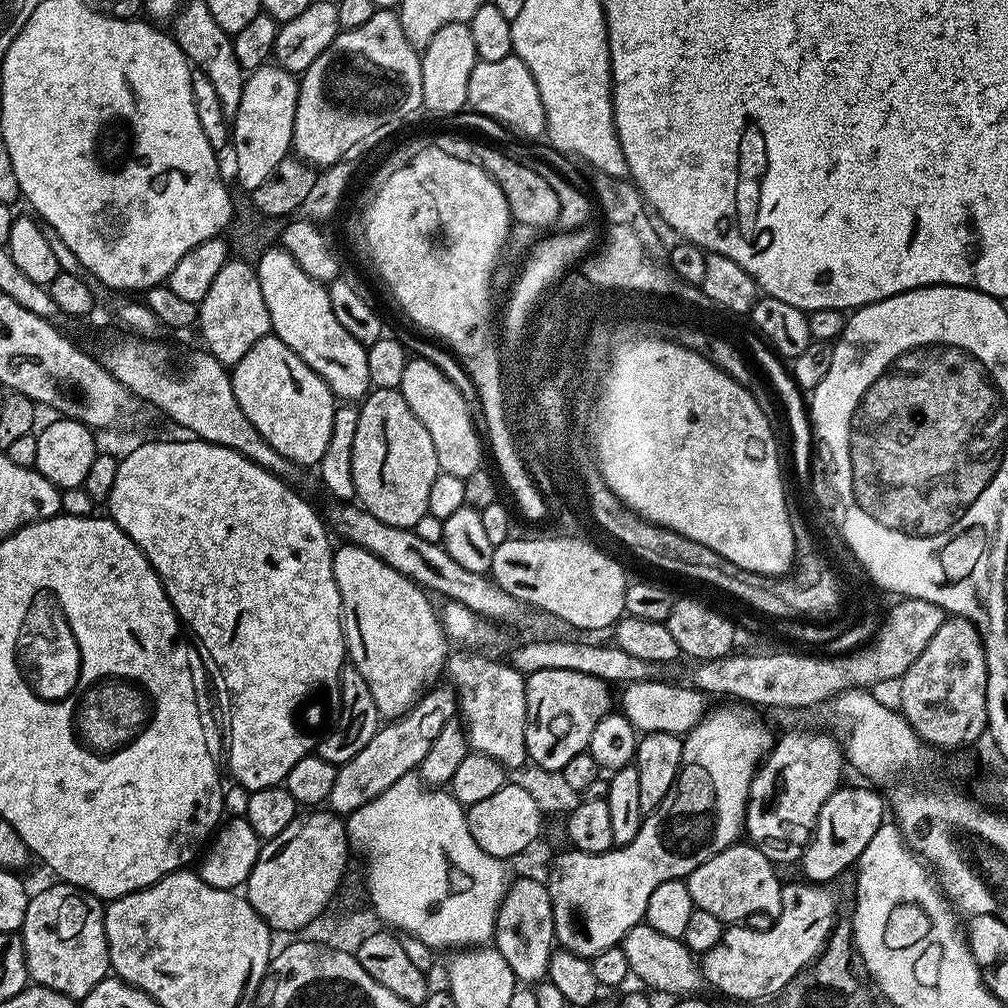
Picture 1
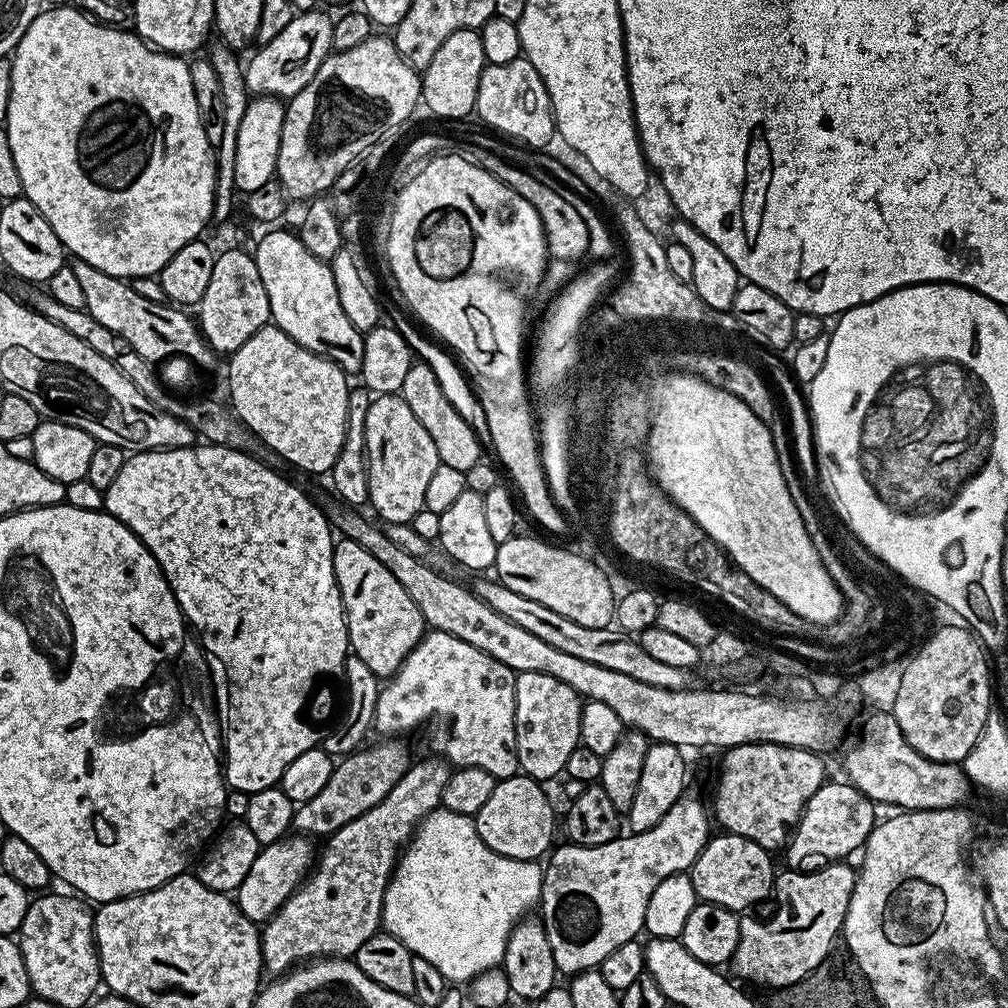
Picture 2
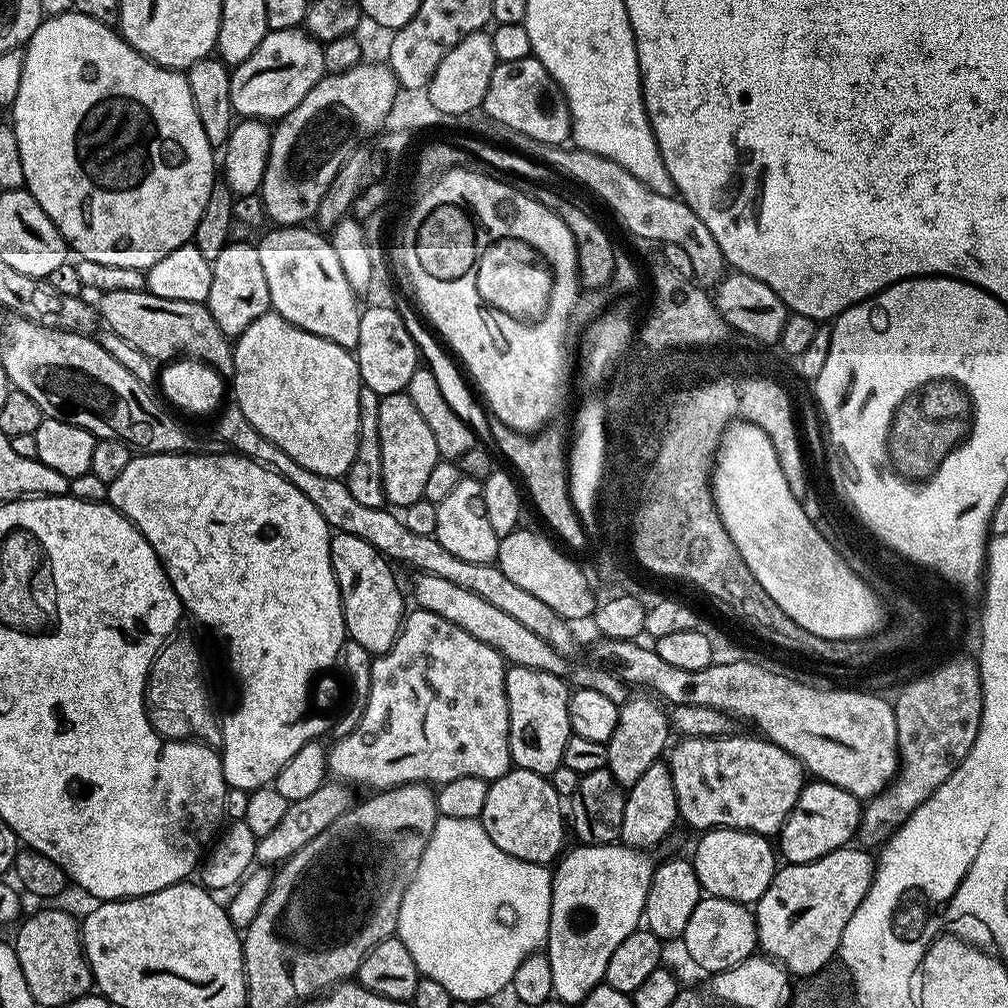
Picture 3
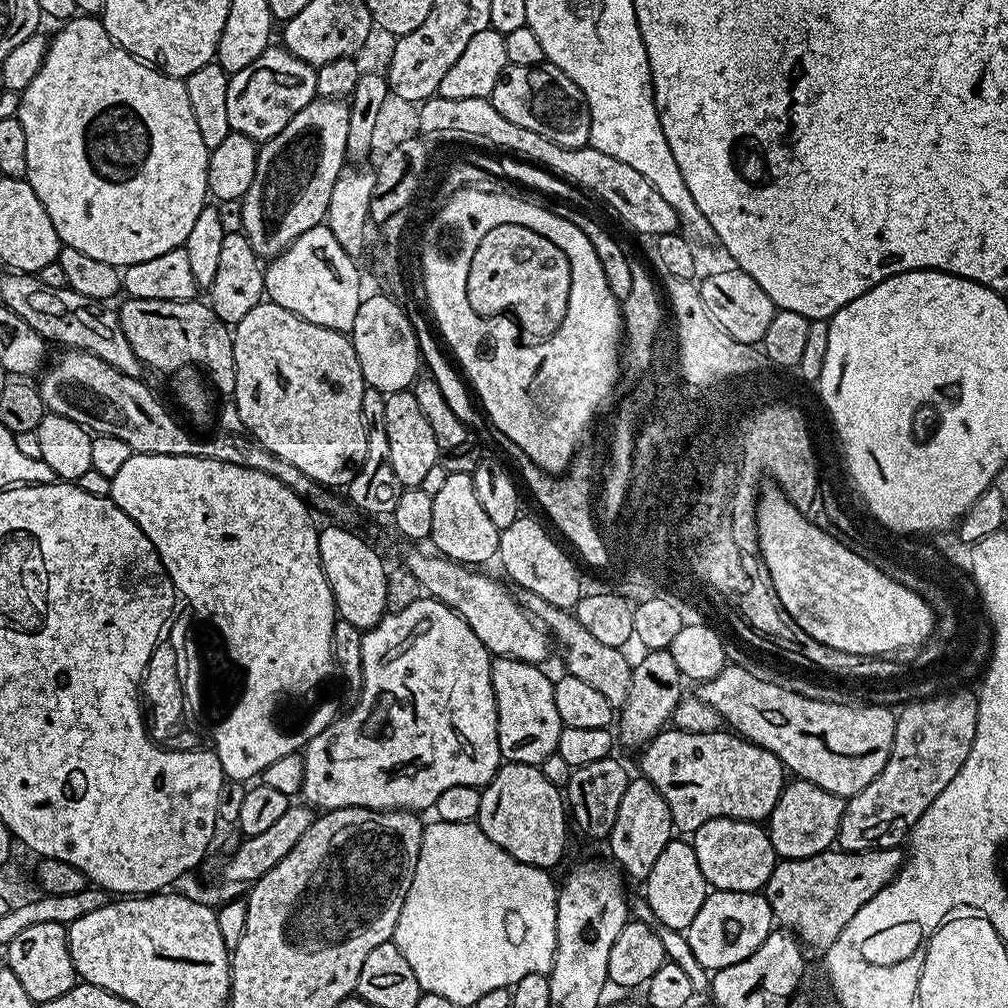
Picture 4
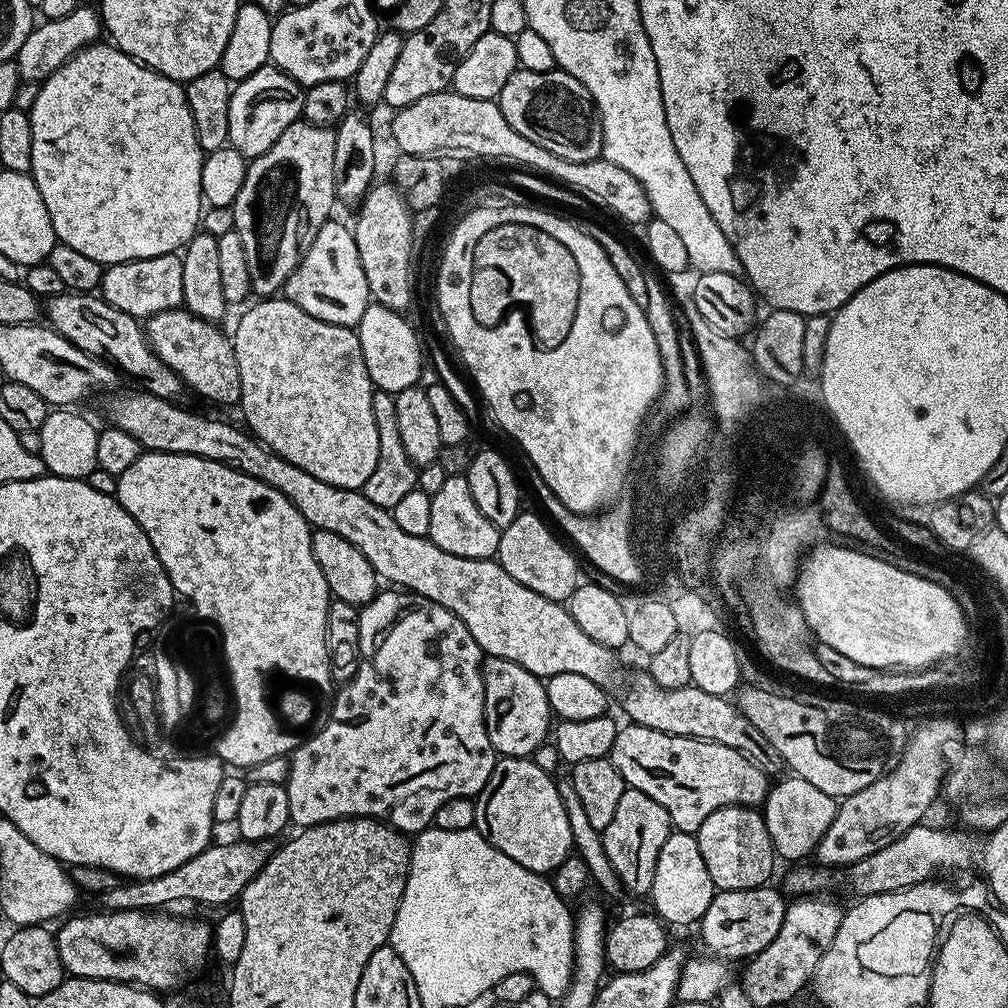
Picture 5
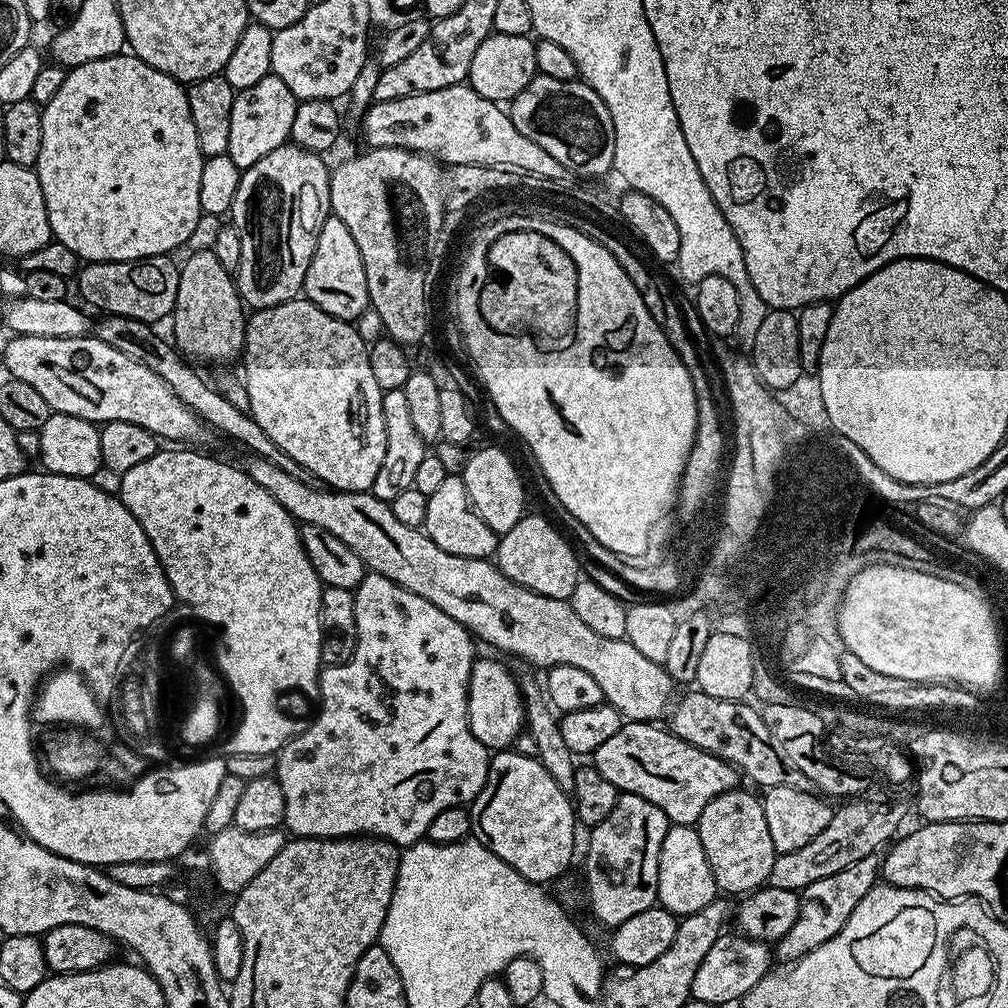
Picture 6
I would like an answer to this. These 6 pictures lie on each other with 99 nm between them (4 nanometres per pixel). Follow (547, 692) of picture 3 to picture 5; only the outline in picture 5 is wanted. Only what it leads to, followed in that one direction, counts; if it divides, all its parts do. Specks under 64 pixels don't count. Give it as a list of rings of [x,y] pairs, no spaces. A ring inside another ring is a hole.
[[[485,655],[482,660],[484,669],[484,721],[486,734],[501,757],[531,757],[538,746],[542,746],[550,736],[554,724],[552,707],[546,698],[545,681],[522,670],[509,660]]]

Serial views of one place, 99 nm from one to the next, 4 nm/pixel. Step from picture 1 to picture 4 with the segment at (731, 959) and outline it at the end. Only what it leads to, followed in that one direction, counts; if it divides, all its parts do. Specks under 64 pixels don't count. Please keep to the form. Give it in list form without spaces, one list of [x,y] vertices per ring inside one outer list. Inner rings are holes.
[[[899,847],[869,852],[829,850],[810,858],[781,859],[766,885],[775,923],[795,933],[805,949],[826,950],[846,930],[846,922],[897,876],[905,859]]]

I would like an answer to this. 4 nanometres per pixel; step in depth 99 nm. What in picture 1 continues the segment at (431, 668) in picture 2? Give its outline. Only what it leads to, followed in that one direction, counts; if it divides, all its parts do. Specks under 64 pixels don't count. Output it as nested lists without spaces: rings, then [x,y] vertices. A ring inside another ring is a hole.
[[[464,652],[449,655],[446,676],[459,696],[458,716],[467,731],[469,749],[494,758],[506,770],[527,765],[526,676],[507,662],[487,660],[484,654],[467,656]]]

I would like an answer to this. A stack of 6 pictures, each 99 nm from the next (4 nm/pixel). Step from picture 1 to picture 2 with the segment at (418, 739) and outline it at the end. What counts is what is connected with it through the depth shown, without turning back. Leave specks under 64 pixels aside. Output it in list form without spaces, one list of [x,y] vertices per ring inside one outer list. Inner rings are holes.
[[[398,738],[379,741],[370,748],[360,748],[343,757],[334,767],[325,788],[310,802],[299,805],[292,813],[292,828],[309,838],[327,838],[337,832],[346,822],[366,814],[403,778],[412,757],[407,746]]]

